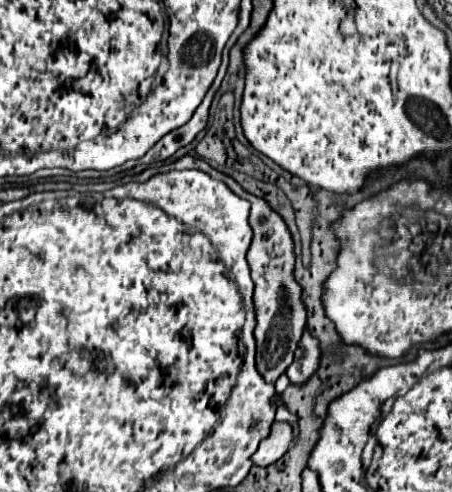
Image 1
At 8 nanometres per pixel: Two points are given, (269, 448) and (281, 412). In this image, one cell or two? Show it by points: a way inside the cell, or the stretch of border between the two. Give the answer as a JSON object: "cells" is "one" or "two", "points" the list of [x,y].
{"cells":"two","points":[[275,420],[277,420],[278,422],[289,422],[293,426],[294,438]]}

